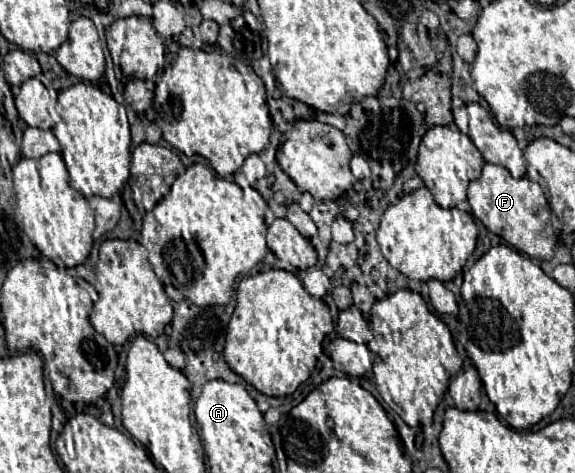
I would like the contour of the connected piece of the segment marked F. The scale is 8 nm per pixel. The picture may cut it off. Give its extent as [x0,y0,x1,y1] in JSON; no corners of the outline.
[468,164,556,260]

